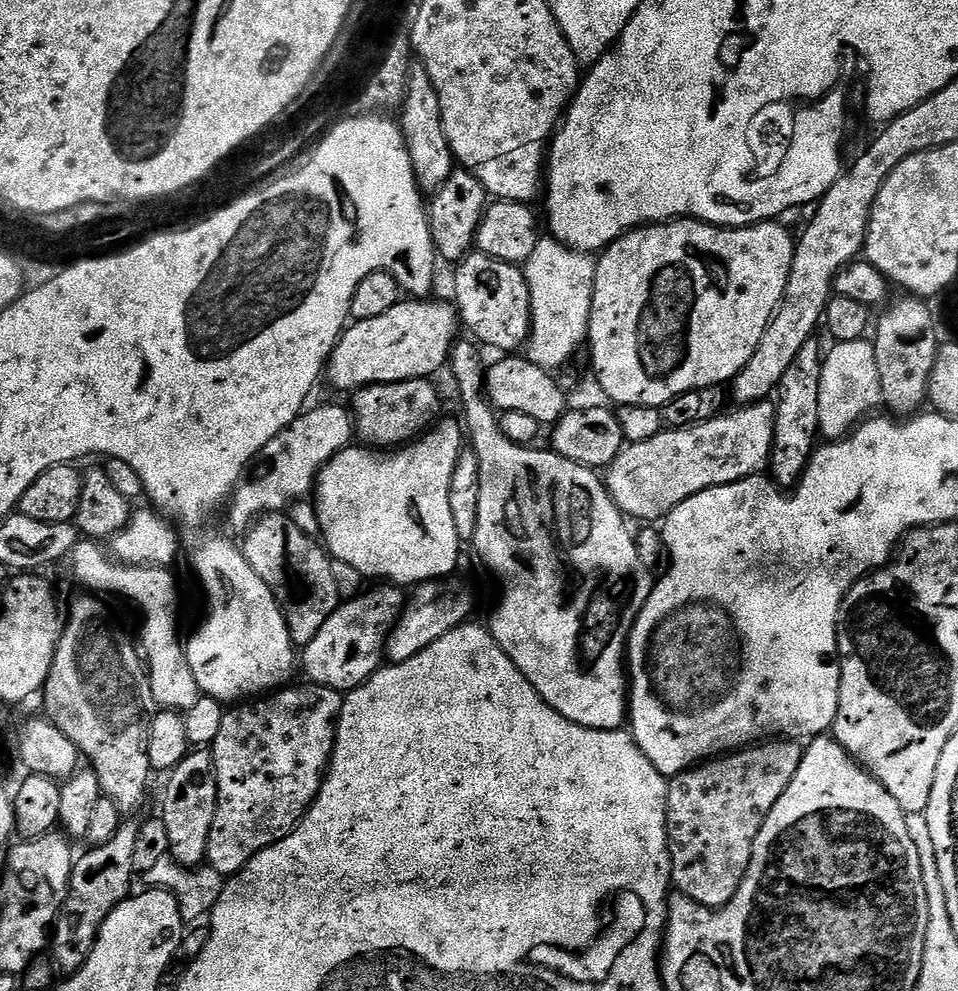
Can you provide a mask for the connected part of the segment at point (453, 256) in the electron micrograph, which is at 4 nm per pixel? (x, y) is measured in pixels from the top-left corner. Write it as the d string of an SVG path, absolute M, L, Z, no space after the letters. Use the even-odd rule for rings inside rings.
M457 167L456 171L442 182L438 191L431 193L428 209L428 225L436 255L441 261L459 262L476 248L478 226L488 208L490 197L488 191L478 182L478 178L467 168Z

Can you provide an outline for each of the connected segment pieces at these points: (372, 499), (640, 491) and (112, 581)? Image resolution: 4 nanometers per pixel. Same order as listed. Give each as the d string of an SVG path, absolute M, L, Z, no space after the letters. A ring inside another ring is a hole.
M459 419L442 420L419 438L387 454L368 446L344 448L320 471L314 505L331 559L349 563L364 578L376 576L372 578L397 586L415 586L423 580L448 578L455 573L452 571L460 560L462 541L450 514L450 486L454 466L466 448L466 432Z
M771 399L760 400L756 404L746 404L735 409L737 412L729 411L727 414L717 414L711 420L695 424L689 428L674 428L660 432L654 438L650 438L650 442L638 442L637 444L628 444L618 454L618 458L614 458L614 462L608 465L606 469L606 487L608 492L612 495L612 501L616 503L620 511L624 513L625 517L636 520L657 520L663 521L670 515L671 512L678 507L682 502L686 502L686 498L690 498L694 494L698 494L707 488L717 488L718 486L726 486L733 484L739 480L745 480L747 476L754 476L763 473L769 467L772 459L772 443L774 442L774 430L776 422L776 406Z
M84 538L84 539L81 539L80 541L77 541L77 544L75 545L75 547L72 548L70 553L70 561L71 560L72 560L72 568L74 570L74 574L77 580L80 583L86 584L88 587L90 587L87 589L90 589L91 591L94 591L100 594L107 594L110 596L115 596L114 594L116 594L118 596L128 598L130 600L134 600L142 608L147 619L144 622L144 630L142 634L140 633L140 645L141 645L141 649L143 650L145 654L146 663L149 669L149 676L151 678L151 693L154 694L154 698L156 700L157 705L159 707L162 707L163 709L179 711L179 712L188 711L190 706L194 706L194 703L200 700L202 693L200 691L200 687L197 684L197 680L194 678L193 670L190 669L189 660L187 656L187 649L185 648L185 645L183 644L182 636L180 640L180 590L178 588L178 582L175 576L171 573L172 570L161 565L123 564L120 561L116 560L116 558L112 556L111 553L101 543L98 543L97 541L94 541L90 538Z

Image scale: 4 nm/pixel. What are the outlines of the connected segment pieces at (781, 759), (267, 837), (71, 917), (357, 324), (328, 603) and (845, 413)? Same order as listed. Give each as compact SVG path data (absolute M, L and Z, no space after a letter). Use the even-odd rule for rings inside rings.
M780 738L775 742L745 746L709 758L668 780L668 849L672 859L672 883L679 895L690 897L704 908L718 909L725 908L734 894L738 894L762 822L790 786L804 757L804 748L796 744L799 743L795 739Z
M303 683L297 688L281 687L275 694L265 695L255 702L229 707L218 729L218 738L210 745L218 778L218 810L214 814L214 826L210 826L206 864L222 877L236 875L250 858L294 831L324 785L336 745L336 722L340 718L342 696L333 688Z
M121 823L118 834L114 834L110 842L89 847L85 856L75 857L72 877L68 883L68 894L50 936L50 956L61 973L71 974L80 971L86 958L90 958L90 950L94 950L94 942L102 930L102 922L106 922L108 915L123 900L127 900L133 891L132 876L134 877L136 872L134 842L138 842L139 833L139 823Z
M404 298L378 318L366 318L349 323L336 348L328 358L326 378L333 386L351 393L371 384L393 384L403 380L427 380L435 377L440 367L449 363L452 350L458 342L456 331L461 331L460 317L451 303L443 304L437 298Z
M269 512L259 517L247 529L246 535L248 537L242 543L246 562L250 562L254 574L258 574L276 595L276 601L284 610L293 645L308 644L338 607L338 597L330 578L329 553L313 537L294 526L284 512Z
M862 339L854 342L836 342L831 346L833 348L827 349L824 358L822 386L818 393L820 436L828 442L844 439L882 404L878 382L878 358L874 356L874 343Z

